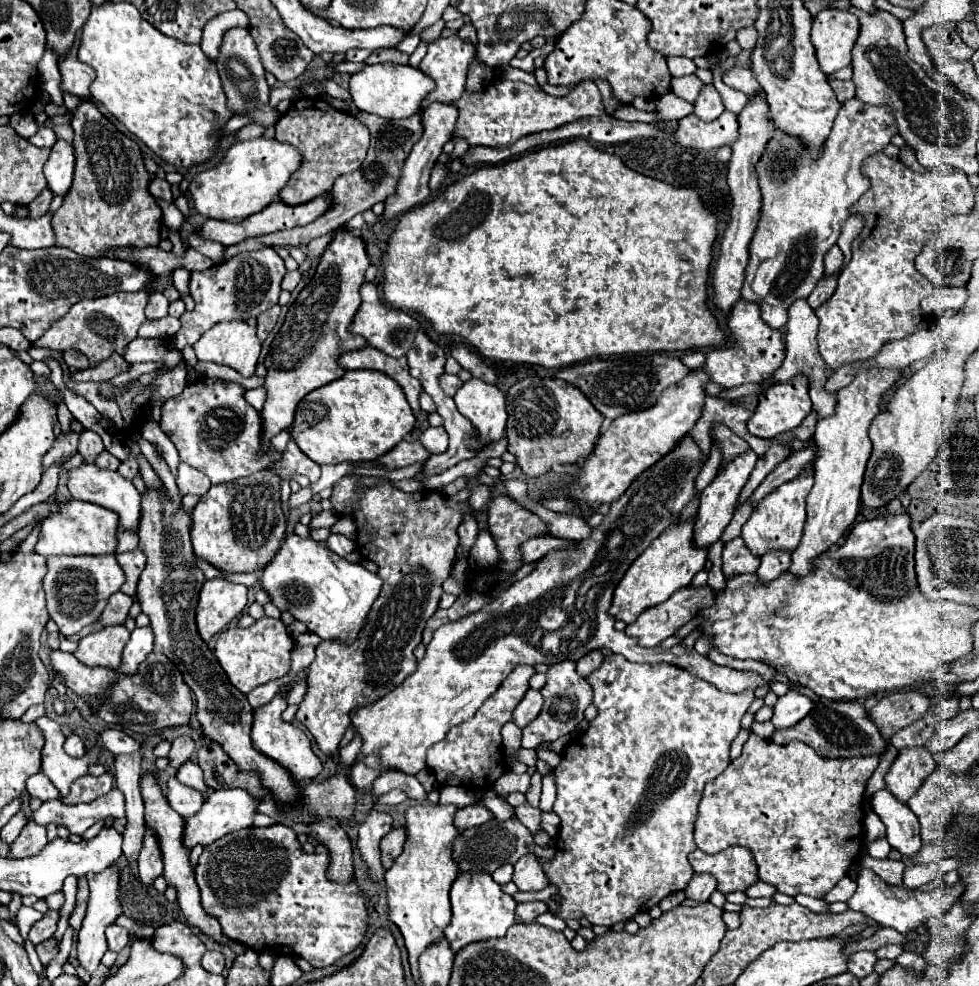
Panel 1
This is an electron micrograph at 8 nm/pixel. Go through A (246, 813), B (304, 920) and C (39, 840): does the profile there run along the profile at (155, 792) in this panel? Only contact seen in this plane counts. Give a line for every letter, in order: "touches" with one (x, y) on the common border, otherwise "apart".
A: touches (182, 836)
B: touches (206, 910)
C: apart

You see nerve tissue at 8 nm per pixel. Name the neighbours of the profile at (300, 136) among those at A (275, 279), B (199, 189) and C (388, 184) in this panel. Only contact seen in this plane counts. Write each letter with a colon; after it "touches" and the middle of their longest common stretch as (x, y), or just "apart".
A: apart
B: touches (295, 169)
C: touches (365, 155)

